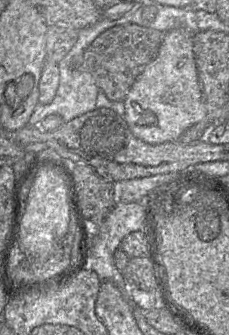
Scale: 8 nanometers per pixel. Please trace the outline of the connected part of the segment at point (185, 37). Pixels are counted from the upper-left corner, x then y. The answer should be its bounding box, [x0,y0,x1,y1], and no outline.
[124,29,207,144]

